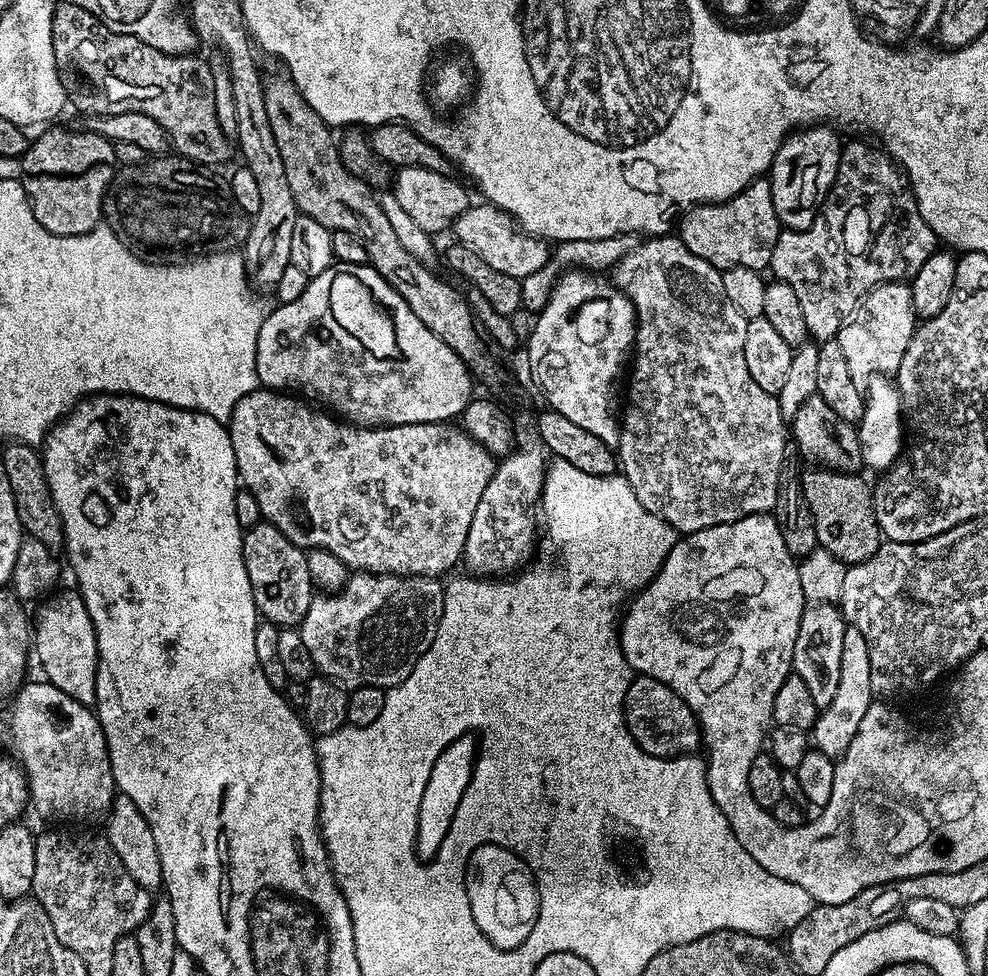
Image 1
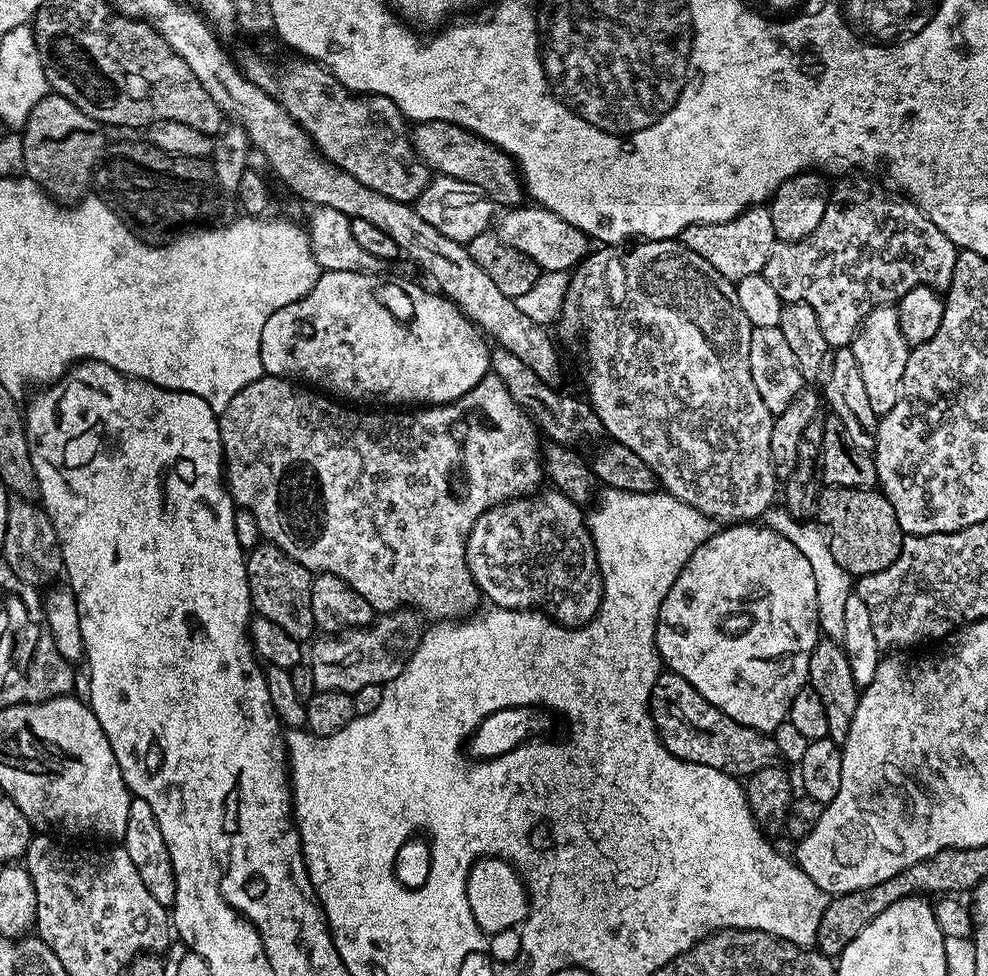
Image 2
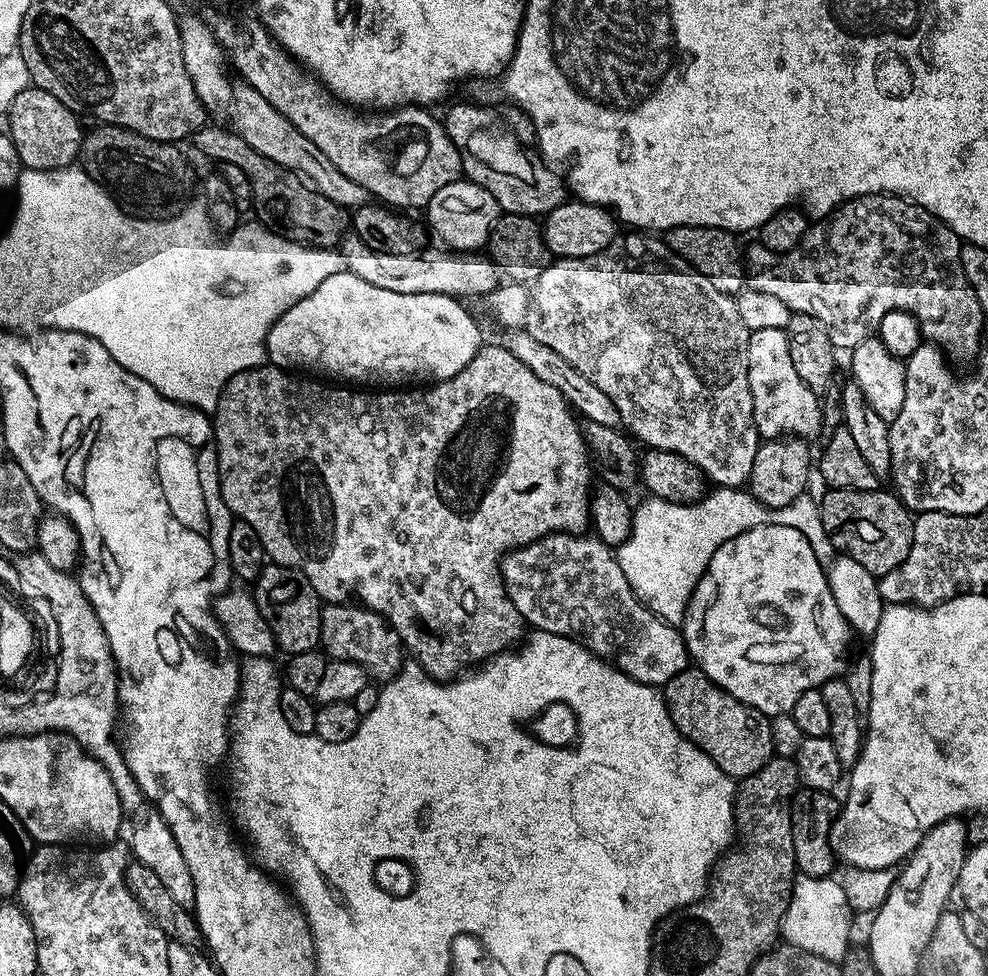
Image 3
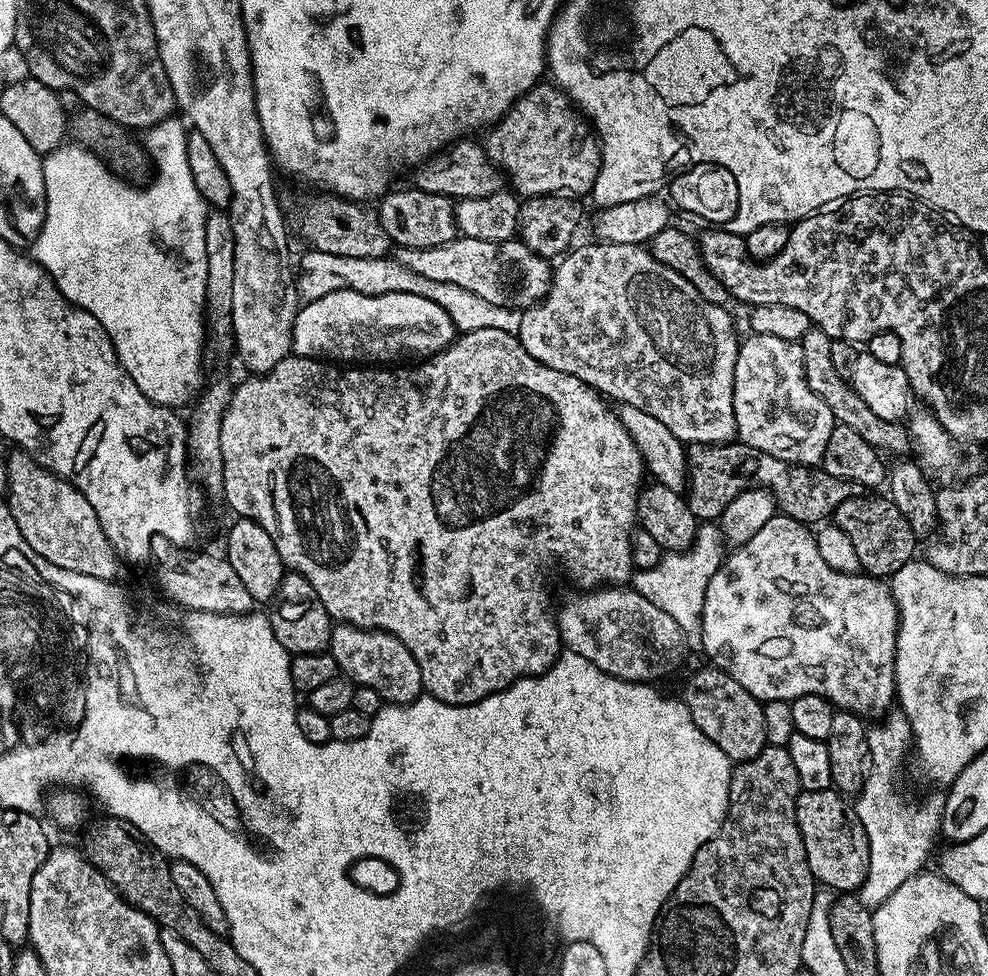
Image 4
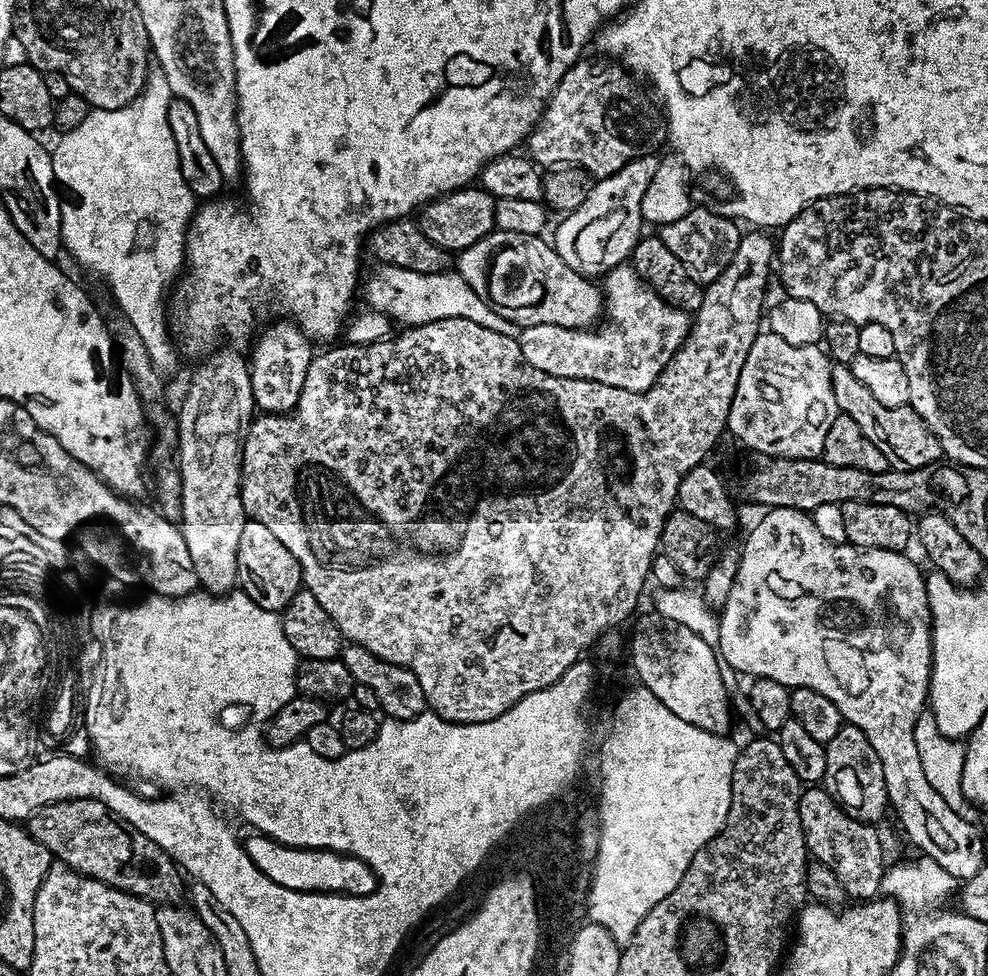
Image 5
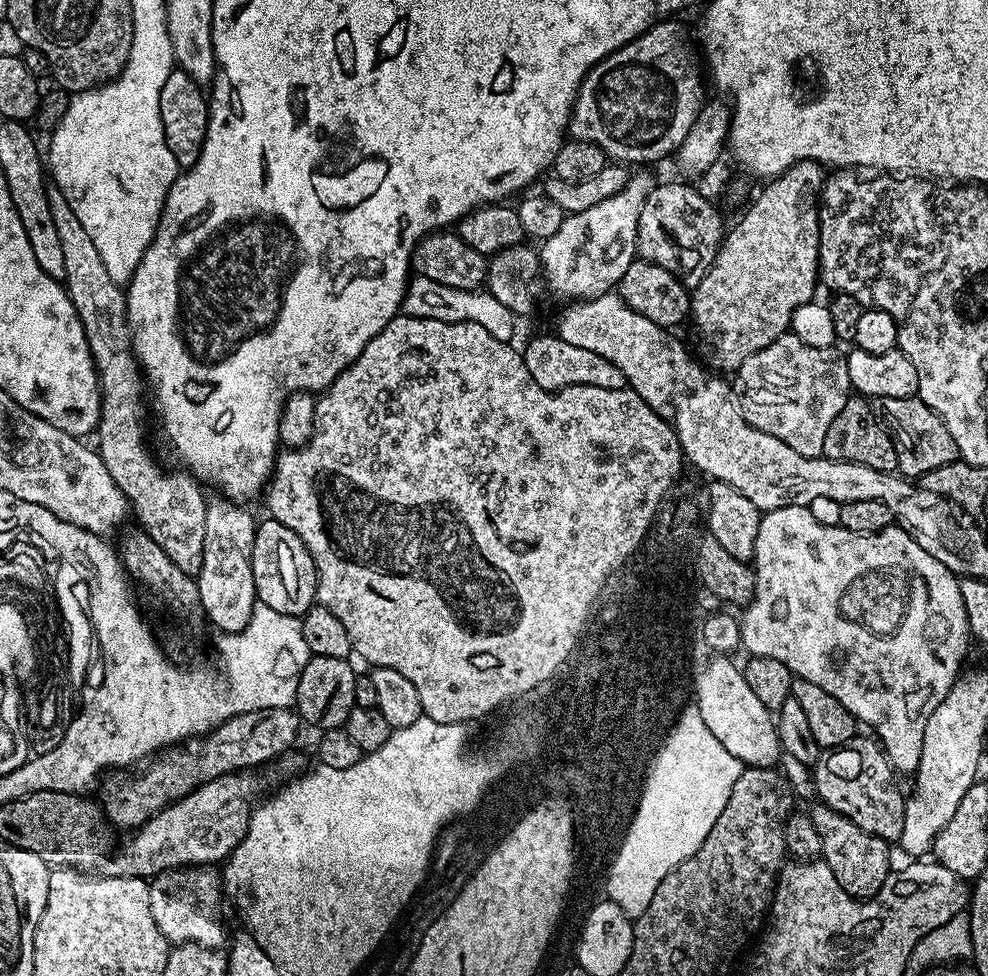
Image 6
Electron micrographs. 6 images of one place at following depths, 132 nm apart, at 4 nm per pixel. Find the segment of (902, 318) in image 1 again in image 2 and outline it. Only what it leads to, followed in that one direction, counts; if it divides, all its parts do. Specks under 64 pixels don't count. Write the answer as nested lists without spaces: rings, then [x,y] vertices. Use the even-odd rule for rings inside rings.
[[[881,306],[870,310],[856,330],[856,336],[850,345],[854,360],[858,364],[858,373],[862,374],[866,386],[870,407],[879,417],[894,410],[902,386],[902,374],[906,371],[906,362],[910,345],[902,338],[902,328],[898,326],[898,314],[895,307]]]

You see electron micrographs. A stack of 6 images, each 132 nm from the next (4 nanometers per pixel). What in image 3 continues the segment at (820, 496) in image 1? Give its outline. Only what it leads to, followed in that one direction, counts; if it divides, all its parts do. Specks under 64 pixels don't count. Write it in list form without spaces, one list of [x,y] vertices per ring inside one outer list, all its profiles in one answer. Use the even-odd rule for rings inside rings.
[[[828,488],[824,497],[819,497],[818,503],[822,514],[822,526],[826,526],[826,534],[830,538],[833,549],[837,553],[854,558],[854,562],[866,566],[868,573],[874,577],[885,576],[894,570],[910,554],[912,545],[913,513],[909,512],[901,502],[900,497],[891,491],[850,490],[849,488]]]

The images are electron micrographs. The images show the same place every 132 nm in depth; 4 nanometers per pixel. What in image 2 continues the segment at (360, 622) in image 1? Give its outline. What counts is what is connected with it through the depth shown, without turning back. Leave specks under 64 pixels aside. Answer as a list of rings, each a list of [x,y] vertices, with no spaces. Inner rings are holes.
[[[397,610],[391,614],[377,615],[366,628],[321,635],[321,640],[317,639],[311,645],[310,667],[314,674],[316,691],[338,690],[353,693],[362,690],[362,686],[383,686],[398,678],[424,635],[425,625],[420,624],[420,620],[422,621],[421,613],[415,610]]]

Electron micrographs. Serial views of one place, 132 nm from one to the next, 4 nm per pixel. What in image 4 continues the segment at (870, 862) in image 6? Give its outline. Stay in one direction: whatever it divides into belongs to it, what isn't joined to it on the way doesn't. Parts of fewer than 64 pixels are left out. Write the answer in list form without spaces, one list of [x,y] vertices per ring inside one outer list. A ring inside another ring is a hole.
[[[831,787],[826,790],[801,791],[796,800],[796,821],[806,846],[810,874],[817,885],[836,894],[855,893],[863,884],[867,867],[870,866],[866,831],[853,805],[843,799],[847,800],[835,787]]]

